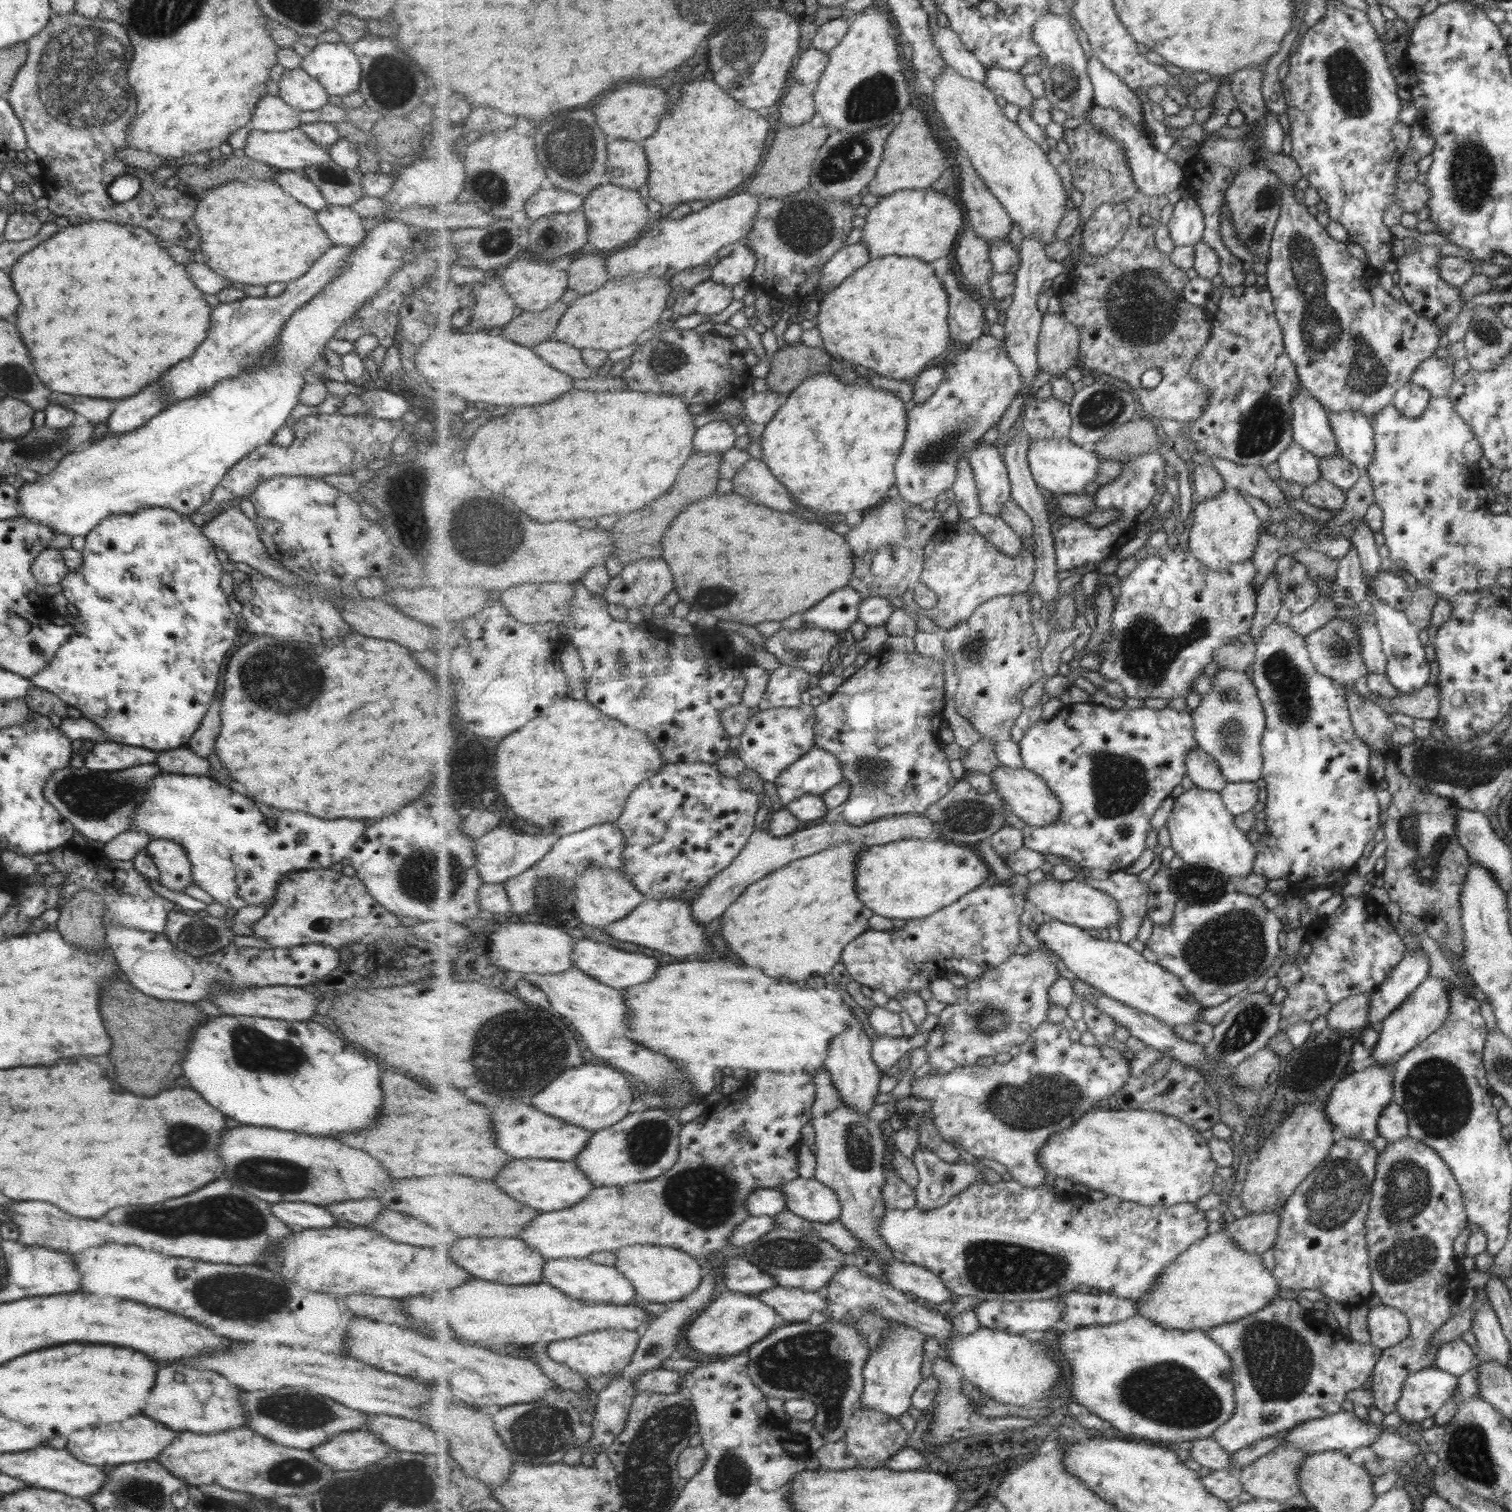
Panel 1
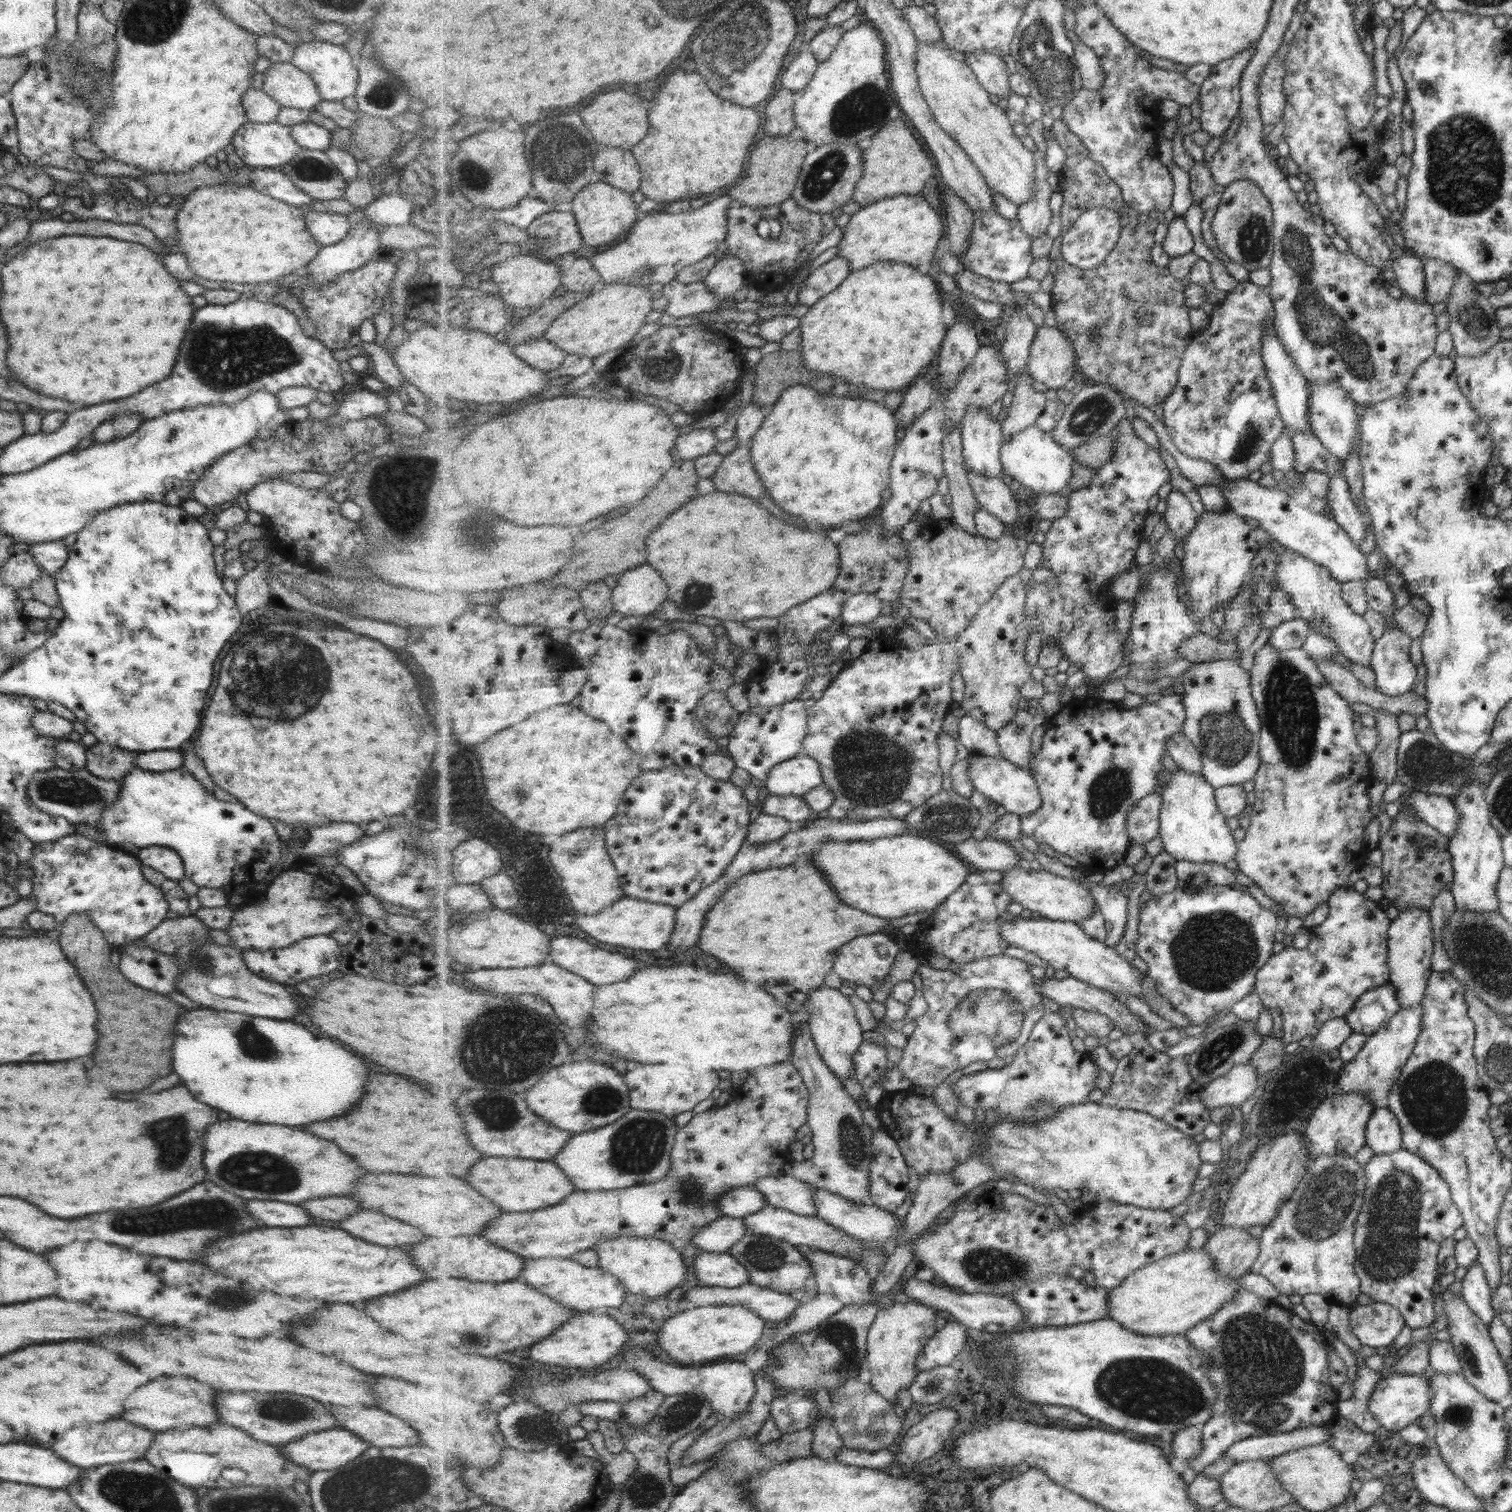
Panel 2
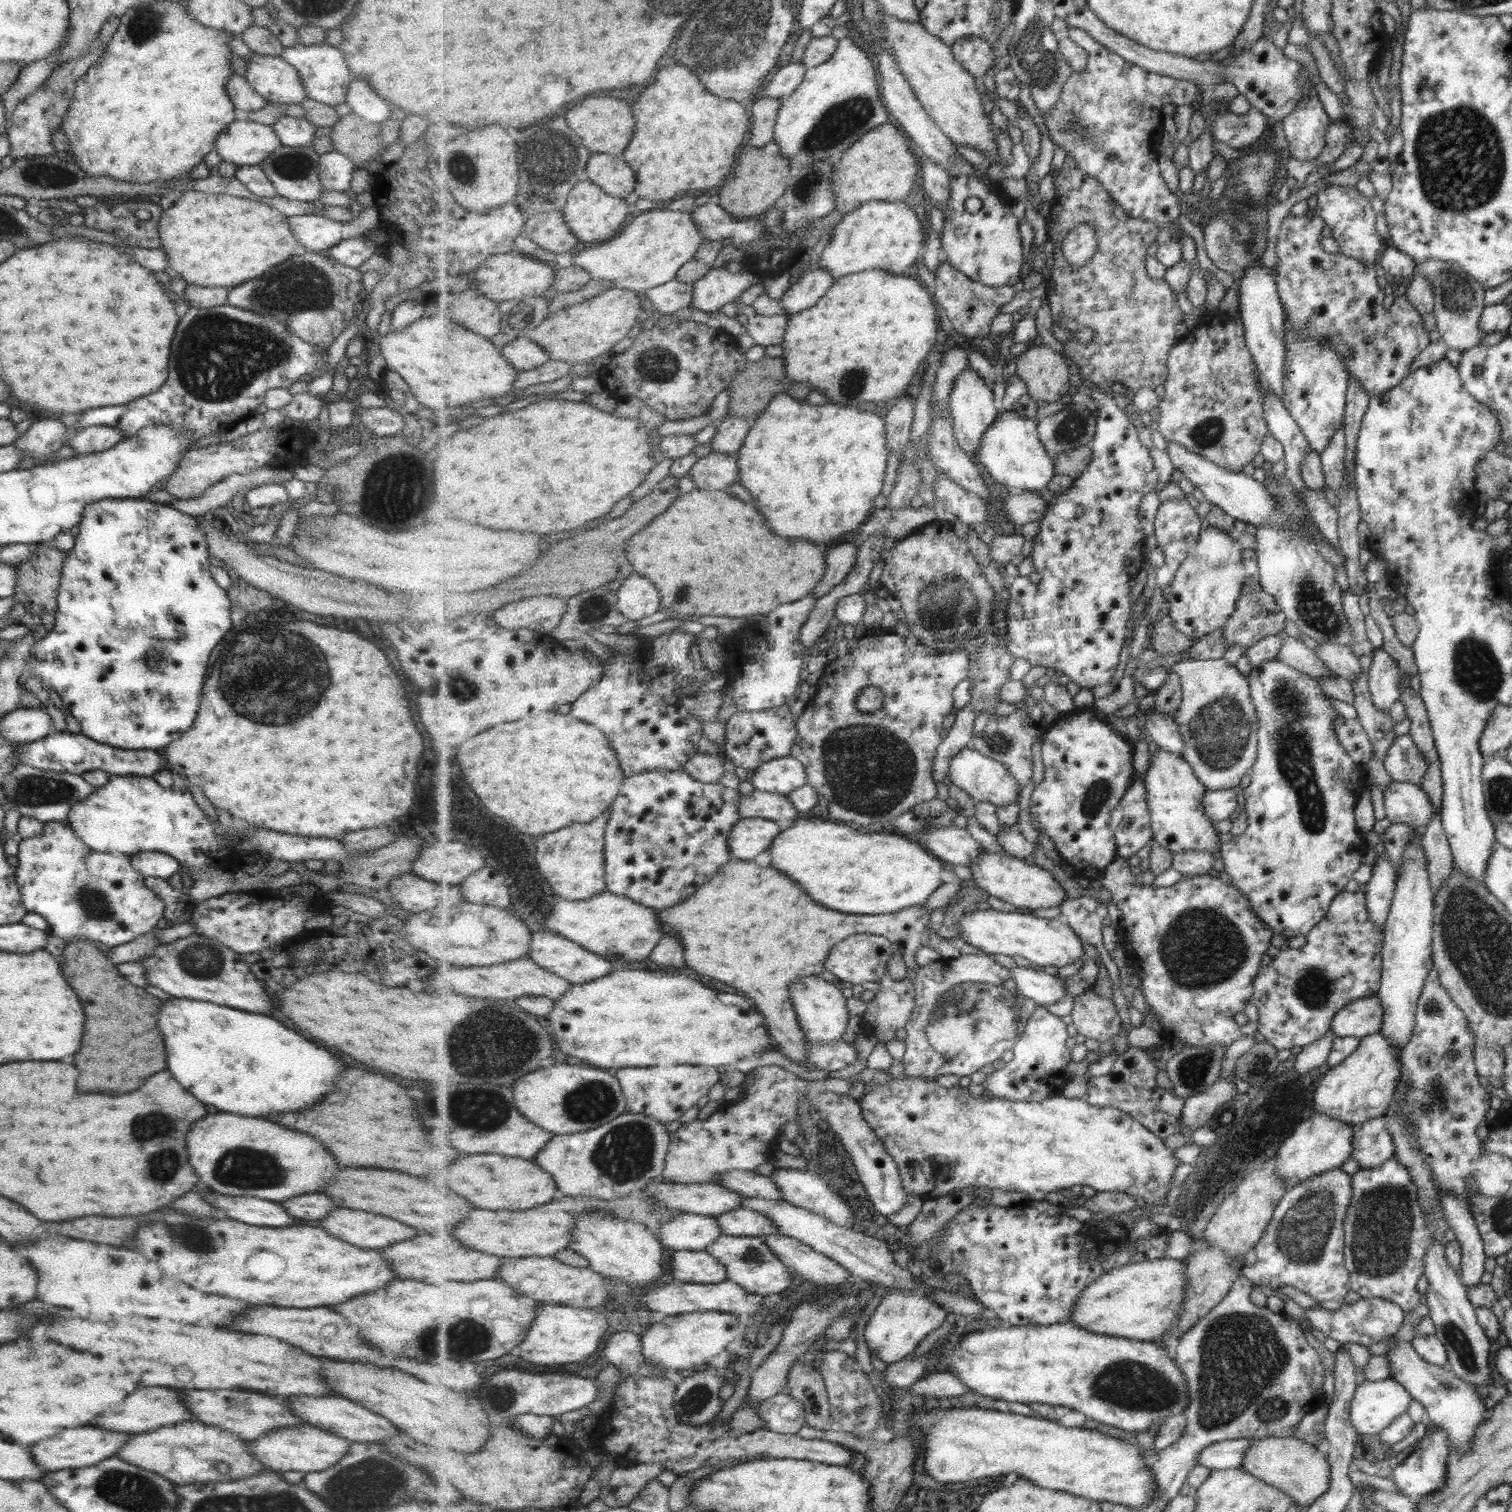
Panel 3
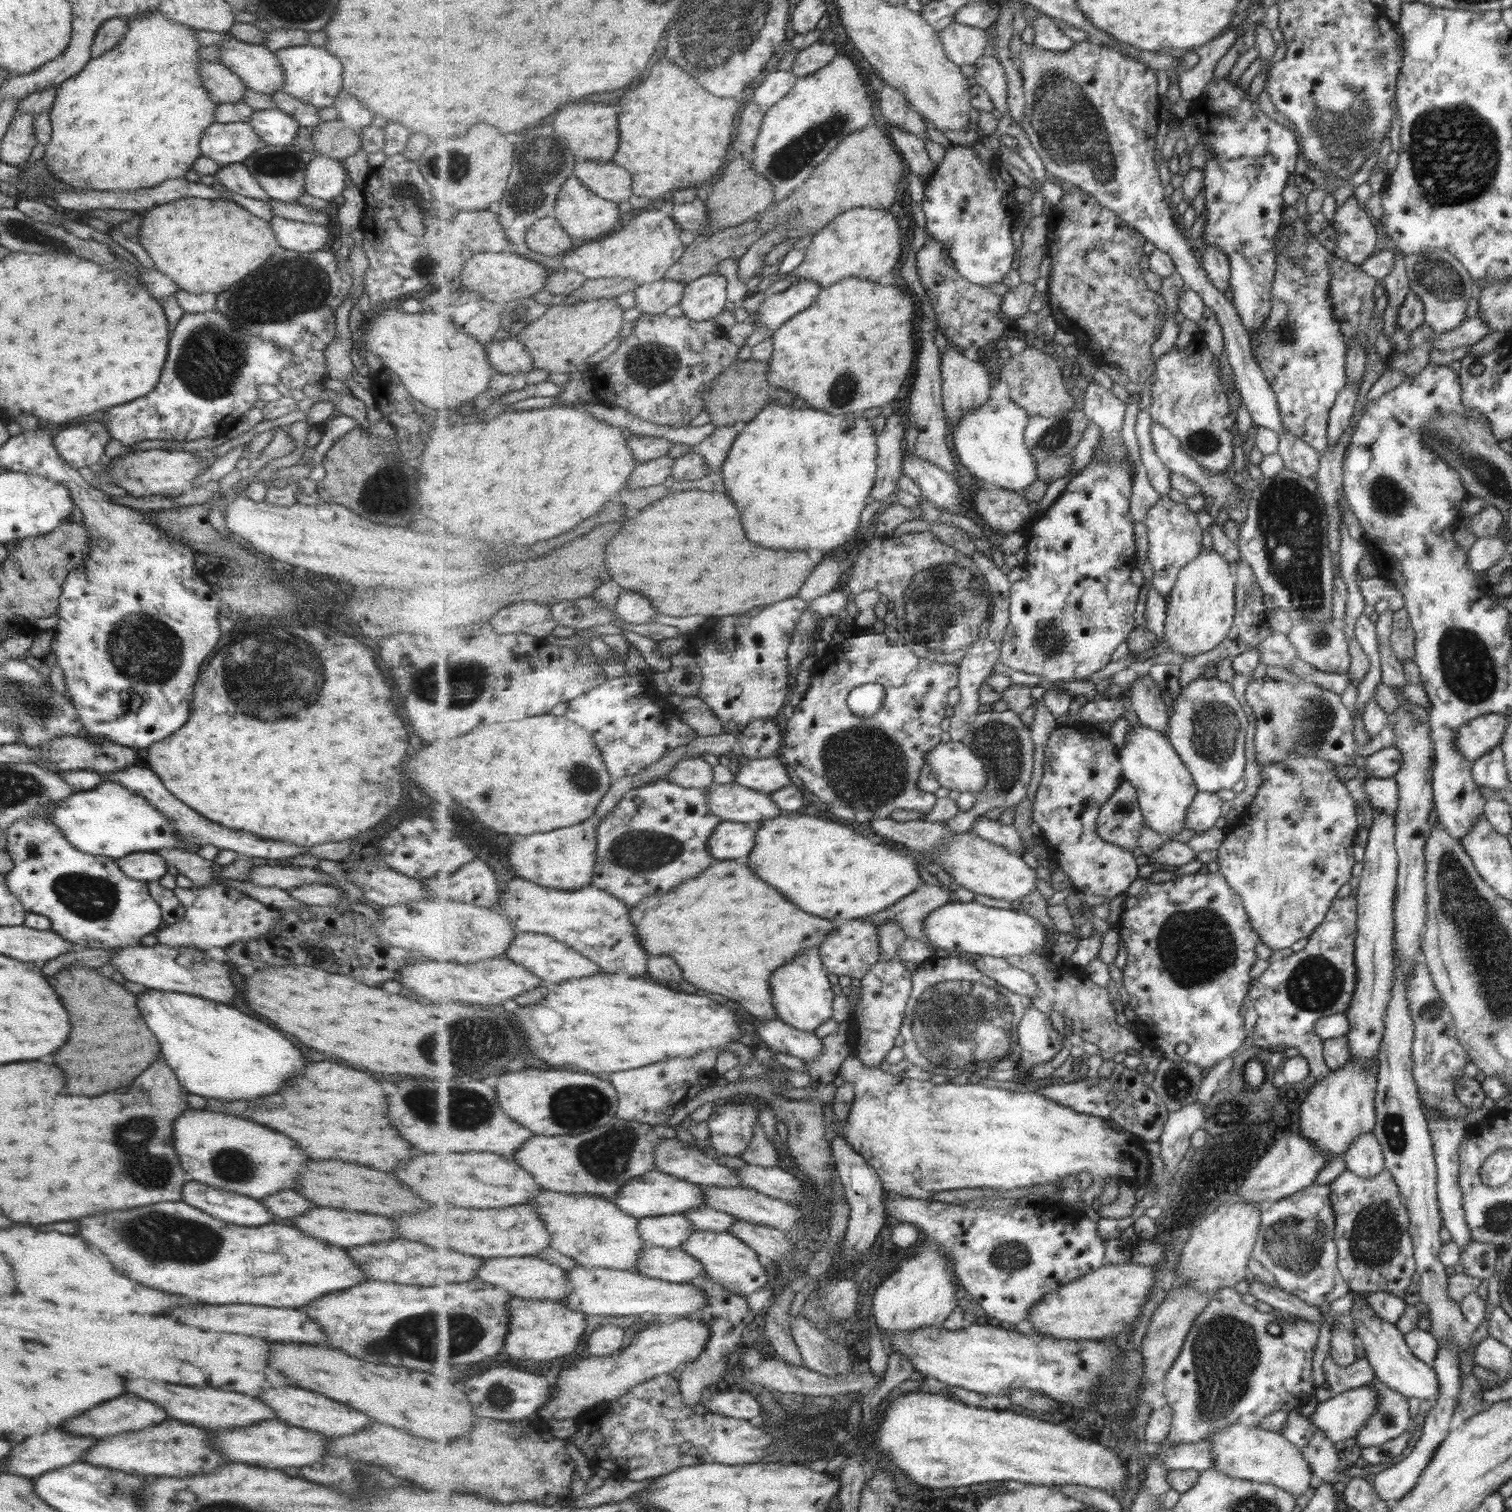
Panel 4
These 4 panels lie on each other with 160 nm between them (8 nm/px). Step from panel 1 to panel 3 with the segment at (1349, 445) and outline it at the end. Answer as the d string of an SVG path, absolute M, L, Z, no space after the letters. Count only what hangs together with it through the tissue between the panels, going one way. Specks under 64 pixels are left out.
M1289 322L1285 323L1285 396L1280 402L1297 427L1301 429L1307 445L1319 453L1333 438L1333 434L1342 427L1347 373L1343 370L1337 354L1327 343L1304 339L1289 328Z

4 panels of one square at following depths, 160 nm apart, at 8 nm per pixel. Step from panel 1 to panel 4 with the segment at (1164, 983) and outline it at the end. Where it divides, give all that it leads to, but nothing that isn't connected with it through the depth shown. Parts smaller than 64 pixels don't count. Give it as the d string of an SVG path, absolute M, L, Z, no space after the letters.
M954 902L941 906L933 914L929 914L924 922L927 938L941 950L949 952L970 952L974 955L989 955L992 957L1025 956L1031 953L1049 955L1047 933L1045 927L1033 916L1021 911L1002 910L983 906L977 902Z

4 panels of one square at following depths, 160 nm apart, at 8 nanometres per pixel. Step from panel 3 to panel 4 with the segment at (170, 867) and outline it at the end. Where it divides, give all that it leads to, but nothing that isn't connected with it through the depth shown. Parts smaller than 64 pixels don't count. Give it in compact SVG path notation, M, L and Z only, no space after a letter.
M135 852L114 859L115 865L127 878L137 881L157 881L167 872L167 863L152 852Z

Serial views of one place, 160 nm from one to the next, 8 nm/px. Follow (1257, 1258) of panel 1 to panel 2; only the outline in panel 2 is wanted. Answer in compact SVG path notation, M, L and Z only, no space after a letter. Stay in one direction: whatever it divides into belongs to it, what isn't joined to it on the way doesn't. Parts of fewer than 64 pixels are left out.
M1207 1244L1199 1249L1185 1249L1183 1252L1162 1258L1160 1261L1148 1264L1120 1282L1119 1286L1108 1290L1110 1308L1109 1319L1117 1321L1139 1334L1147 1334L1151 1337L1161 1336L1186 1336L1199 1322L1205 1322L1209 1316L1219 1314L1222 1306L1242 1288L1237 1283L1238 1278L1222 1276L1216 1269L1214 1258L1208 1253Z

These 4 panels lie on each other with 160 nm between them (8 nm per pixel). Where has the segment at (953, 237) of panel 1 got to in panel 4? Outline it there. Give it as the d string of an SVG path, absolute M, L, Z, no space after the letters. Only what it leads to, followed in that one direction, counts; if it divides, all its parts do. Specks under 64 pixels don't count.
M870 206L851 209L837 216L813 236L804 260L787 276L813 280L823 288L836 285L845 278L879 280L881 276L893 273L897 264L903 262L905 254L901 252L901 244L901 228L891 212Z

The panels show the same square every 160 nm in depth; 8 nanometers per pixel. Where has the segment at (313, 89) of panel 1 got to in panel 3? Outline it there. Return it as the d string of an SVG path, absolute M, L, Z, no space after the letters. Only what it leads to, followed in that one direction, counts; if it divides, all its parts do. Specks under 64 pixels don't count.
M252 52L250 58L246 60L243 77L247 84L267 102L297 105L306 97L297 71L280 56L268 57Z

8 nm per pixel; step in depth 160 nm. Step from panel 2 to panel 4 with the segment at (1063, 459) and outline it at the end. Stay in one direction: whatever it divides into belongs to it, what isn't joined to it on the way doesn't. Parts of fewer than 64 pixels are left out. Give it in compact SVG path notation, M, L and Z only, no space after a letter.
M1000 380L991 387L991 396L985 404L969 410L957 426L952 423L951 442L960 464L974 477L989 481L997 488L1015 492L1025 490L1038 479L1038 463L1025 444L1030 418L1023 407L1011 400L1007 384Z

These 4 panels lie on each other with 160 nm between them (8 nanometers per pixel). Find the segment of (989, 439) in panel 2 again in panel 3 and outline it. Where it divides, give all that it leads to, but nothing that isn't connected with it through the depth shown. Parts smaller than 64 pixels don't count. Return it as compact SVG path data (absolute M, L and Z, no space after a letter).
M972 369L957 376L955 388L951 394L950 410L954 420L954 435L961 448L976 459L976 454L981 446L983 435L995 424L999 418L999 404L993 398L991 388L987 386L983 378Z

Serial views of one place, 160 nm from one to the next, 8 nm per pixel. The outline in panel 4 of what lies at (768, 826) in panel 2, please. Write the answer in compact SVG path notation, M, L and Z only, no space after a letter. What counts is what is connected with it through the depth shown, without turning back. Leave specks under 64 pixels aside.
M723 821L707 842L713 859L744 861L751 856L757 846L757 832L759 832L760 823L760 821Z

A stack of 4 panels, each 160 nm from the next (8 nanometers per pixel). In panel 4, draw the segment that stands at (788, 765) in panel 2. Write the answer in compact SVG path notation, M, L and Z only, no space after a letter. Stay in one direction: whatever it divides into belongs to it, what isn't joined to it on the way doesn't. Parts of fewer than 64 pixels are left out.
M779 756L748 761L740 766L733 782L765 793L784 789L792 783Z

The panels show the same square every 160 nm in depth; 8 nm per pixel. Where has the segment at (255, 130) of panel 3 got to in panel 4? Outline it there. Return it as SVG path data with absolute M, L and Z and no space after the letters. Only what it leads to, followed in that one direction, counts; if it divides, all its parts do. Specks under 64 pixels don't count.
M247 122L211 123L201 133L199 153L220 166L241 163L260 145L258 136Z

